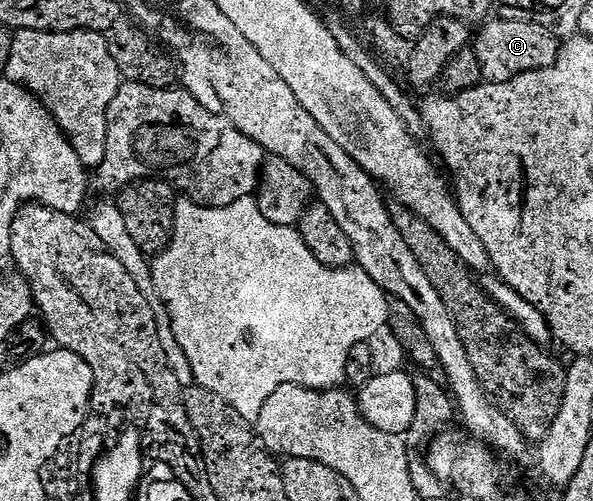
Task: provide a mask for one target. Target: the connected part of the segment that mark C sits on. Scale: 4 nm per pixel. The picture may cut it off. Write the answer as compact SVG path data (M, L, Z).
M497 17L485 21L479 30L480 35L474 38L474 49L486 82L514 80L514 76L522 76L522 72L546 68L554 64L561 47L554 35L534 20L502 20Z

